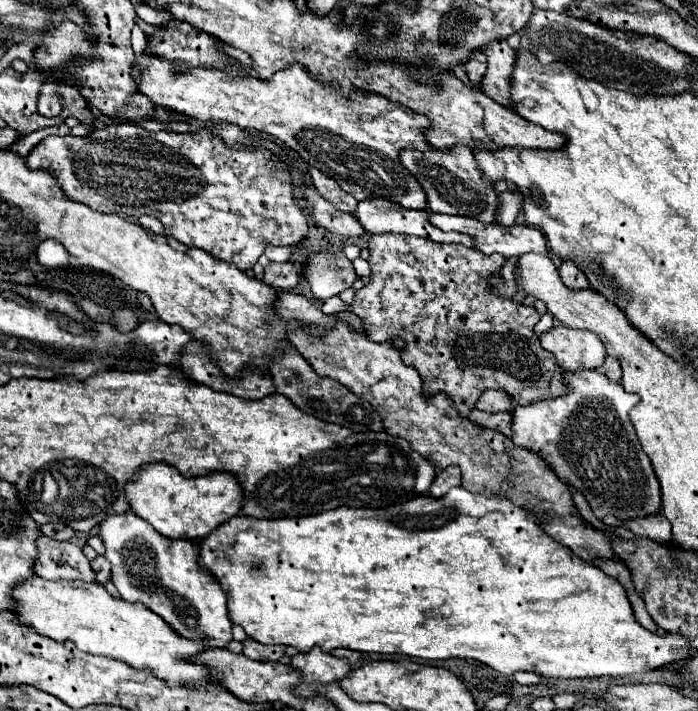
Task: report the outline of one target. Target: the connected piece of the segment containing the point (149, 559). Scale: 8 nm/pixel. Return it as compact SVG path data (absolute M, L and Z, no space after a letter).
M127 512L121 516L119 514L109 516L99 526L99 532L105 544L105 558L111 562L111 580L117 586L123 600L145 604L151 612L161 616L183 638L189 638L195 642L207 640L209 648L227 648L227 644L233 640L231 636L233 624L227 616L227 596L221 590L219 582L215 582L215 578L209 576L209 572L199 566L197 562L199 546L191 544L189 540L169 540L161 536L149 522L135 516L133 512Z

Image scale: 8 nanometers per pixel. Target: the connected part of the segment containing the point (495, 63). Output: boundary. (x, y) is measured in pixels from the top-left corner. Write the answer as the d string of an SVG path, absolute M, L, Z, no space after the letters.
M495 40L485 48L485 56L489 58L487 74L481 82L481 90L493 98L497 104L509 106L509 78L513 74L513 62L517 60L515 50L509 48L507 40Z

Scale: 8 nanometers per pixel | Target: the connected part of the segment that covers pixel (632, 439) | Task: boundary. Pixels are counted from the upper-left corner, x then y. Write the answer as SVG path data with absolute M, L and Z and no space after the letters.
M579 370L563 374L563 382L569 392L559 398L549 398L533 402L527 406L517 406L513 410L513 442L535 454L539 454L549 468L559 476L559 480L573 486L585 496L593 514L603 518L607 514L619 520L647 518L661 512L661 486L653 472L649 456L641 450L635 428L627 412L637 404L637 396L623 390L621 384L609 382L597 370Z

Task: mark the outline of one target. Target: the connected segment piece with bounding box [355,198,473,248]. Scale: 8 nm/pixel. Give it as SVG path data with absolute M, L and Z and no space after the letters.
M373 198L373 200L359 202L355 214L357 214L357 220L361 222L361 226L369 234L387 234L387 232L407 234L407 236L429 238L433 242L461 242L461 244L473 248L471 236L457 234L457 232L441 232L439 228L431 226L427 222L429 212L405 210L385 198Z

